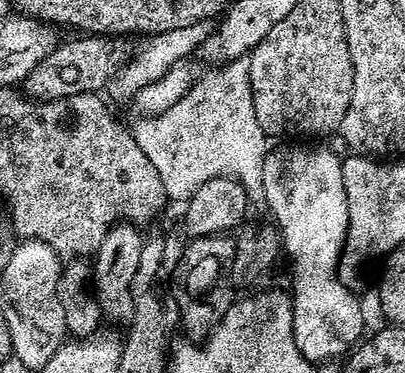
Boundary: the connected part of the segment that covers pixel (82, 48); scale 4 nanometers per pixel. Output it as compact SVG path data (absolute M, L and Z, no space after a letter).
M106 35L77 36L75 40L58 43L44 60L21 83L22 91L34 101L63 99L73 96L102 91L102 87L114 79L129 56L124 39Z

